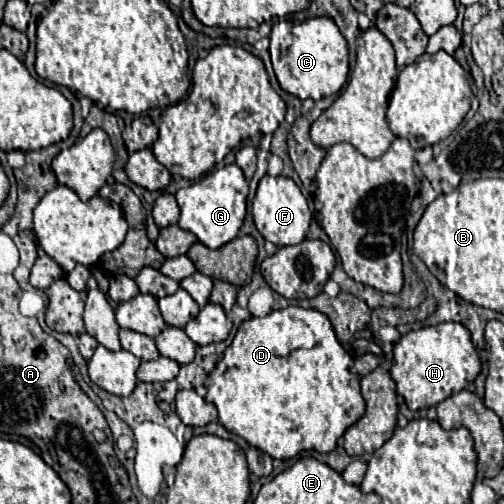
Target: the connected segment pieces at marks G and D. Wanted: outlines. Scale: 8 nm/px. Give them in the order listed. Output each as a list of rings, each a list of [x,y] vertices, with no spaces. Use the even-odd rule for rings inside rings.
[[[227,164],[223,168],[215,168],[209,174],[205,174],[195,184],[177,190],[177,202],[181,208],[179,226],[193,232],[199,242],[203,242],[207,248],[221,248],[229,240],[233,240],[245,218],[245,202],[247,202],[249,184],[237,164]]]
[[[287,306],[283,310],[273,310],[263,318],[249,318],[239,326],[233,342],[209,374],[205,400],[217,406],[219,422],[227,430],[239,434],[271,458],[289,460],[303,450],[327,454],[337,446],[343,432],[365,412],[359,376],[353,376],[349,370],[351,364],[351,354],[339,344],[325,314],[313,308]]]

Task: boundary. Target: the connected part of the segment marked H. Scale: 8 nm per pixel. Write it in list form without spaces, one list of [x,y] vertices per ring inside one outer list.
[[[443,322],[425,326],[401,336],[393,348],[393,362],[389,368],[391,378],[411,410],[437,406],[441,400],[465,390],[481,372],[481,360],[471,344],[471,332],[459,322]]]

